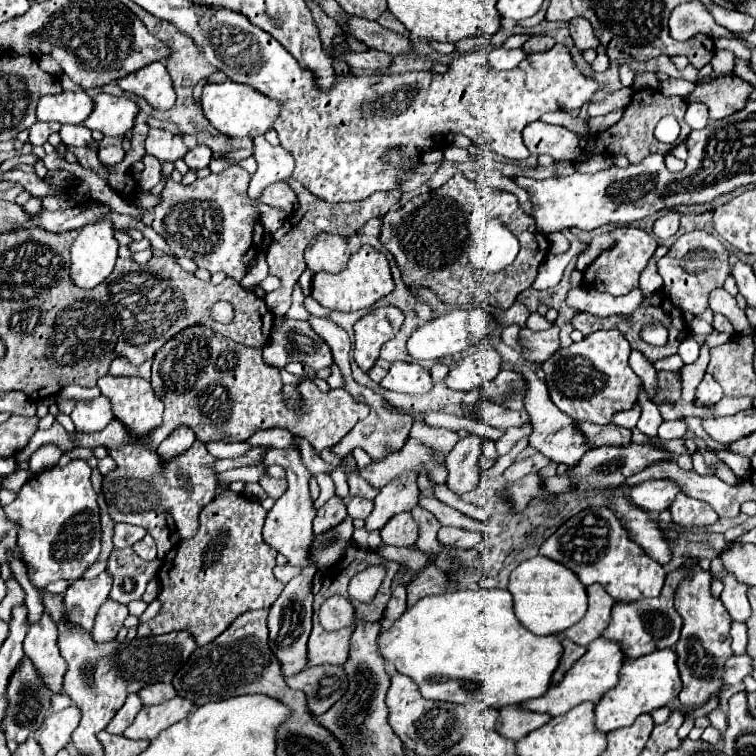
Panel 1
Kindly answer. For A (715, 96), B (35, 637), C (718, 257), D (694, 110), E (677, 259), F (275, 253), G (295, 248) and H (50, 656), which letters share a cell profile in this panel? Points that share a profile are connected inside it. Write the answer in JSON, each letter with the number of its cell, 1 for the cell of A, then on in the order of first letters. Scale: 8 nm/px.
{"A":1,"B":2,"C":3,"D":4,"E":3,"F":5,"G":5,"H":2}

